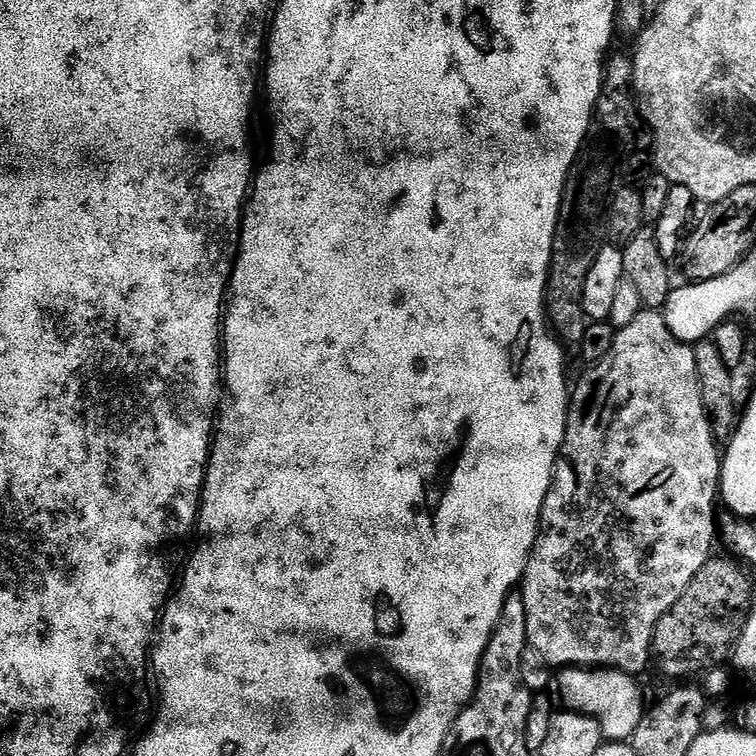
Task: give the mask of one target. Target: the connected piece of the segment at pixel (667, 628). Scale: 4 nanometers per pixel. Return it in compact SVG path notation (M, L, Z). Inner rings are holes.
M727 559L708 560L706 566L698 570L694 582L686 586L682 598L678 598L658 622L654 656L657 661L660 659L661 670L673 676L676 682L727 665L733 659L748 613L753 611L752 580L735 559Z

